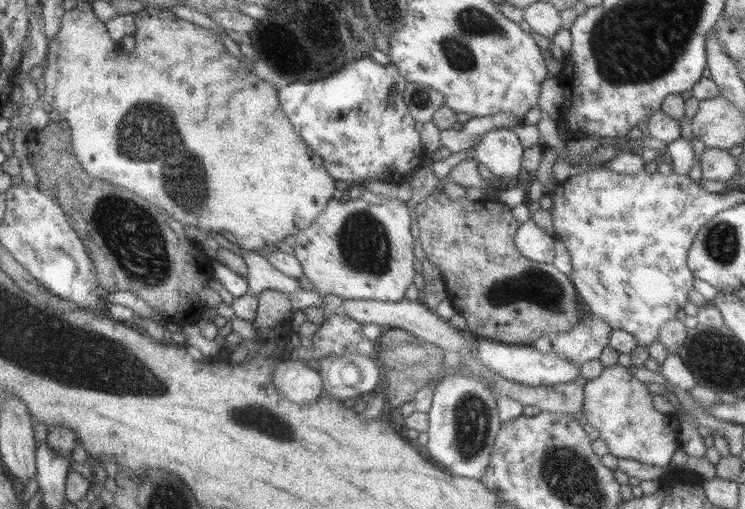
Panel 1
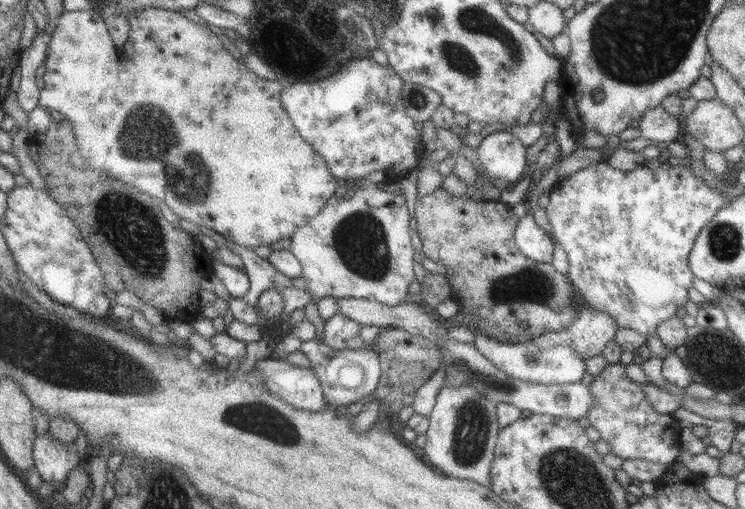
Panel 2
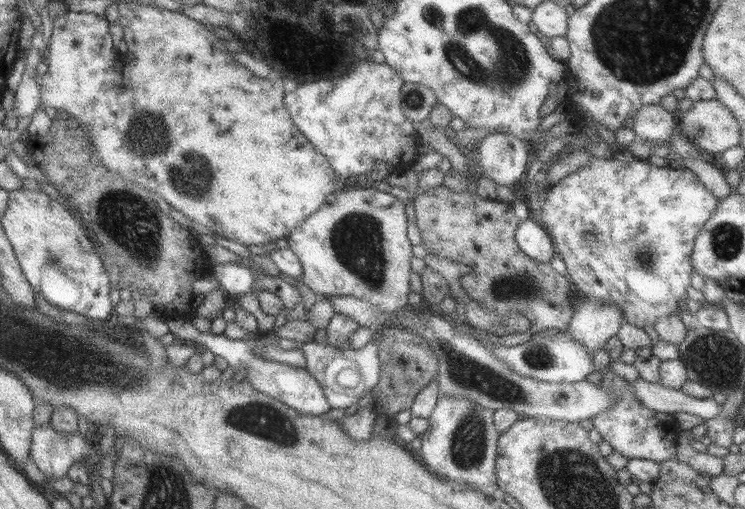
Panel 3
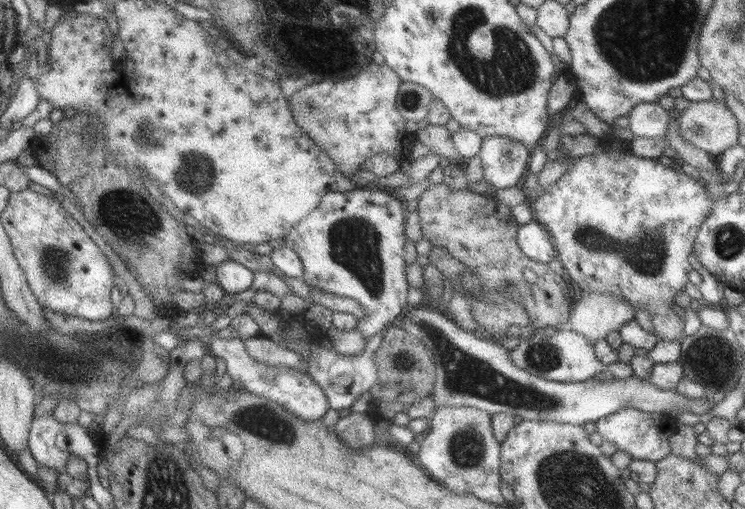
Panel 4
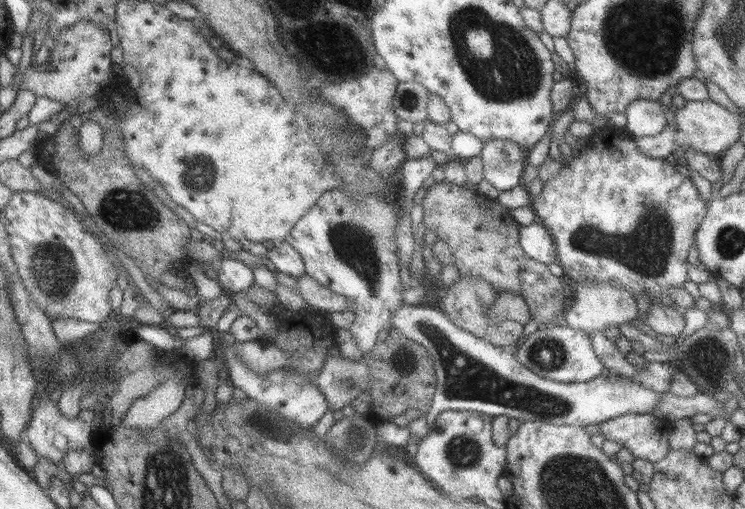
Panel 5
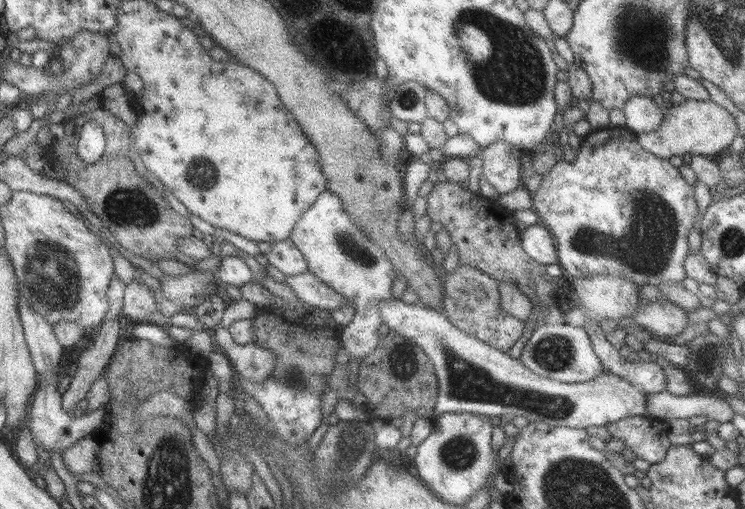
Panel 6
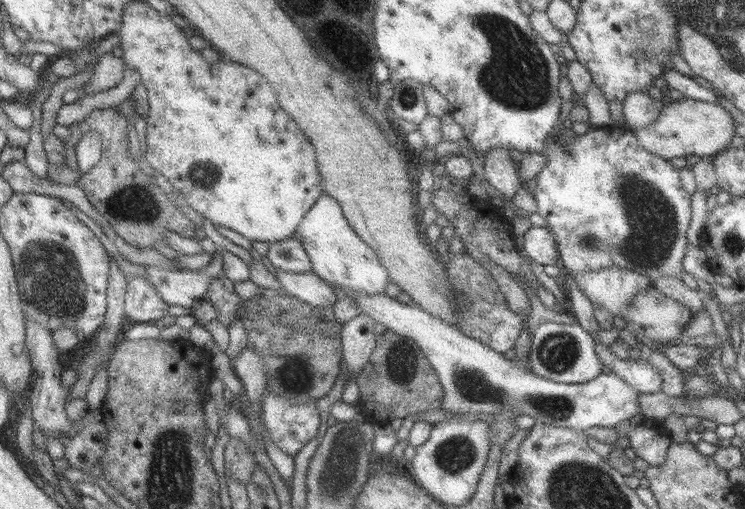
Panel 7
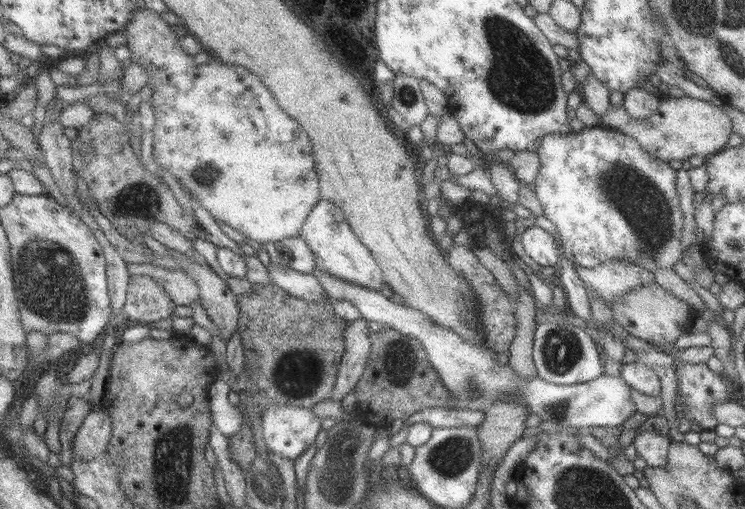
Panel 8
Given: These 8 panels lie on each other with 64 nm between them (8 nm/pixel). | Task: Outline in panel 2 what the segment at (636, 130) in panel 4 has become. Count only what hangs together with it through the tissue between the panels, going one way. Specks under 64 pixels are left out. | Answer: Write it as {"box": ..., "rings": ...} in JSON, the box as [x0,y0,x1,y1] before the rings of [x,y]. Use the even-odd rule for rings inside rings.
{"box":[639,104,682,143],"rings":[[[659,104],[645,109],[639,117],[639,134],[653,142],[670,143],[679,138],[682,132],[682,119],[667,114]]]}

